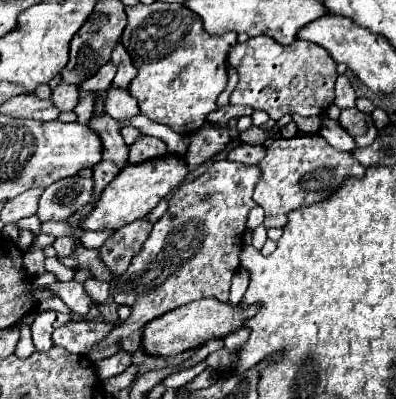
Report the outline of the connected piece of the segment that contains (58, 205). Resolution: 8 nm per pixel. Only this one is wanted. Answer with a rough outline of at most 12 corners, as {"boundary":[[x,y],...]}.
{"boundary":[[63,178],[45,188],[41,222],[67,220],[93,198],[93,178]]}

